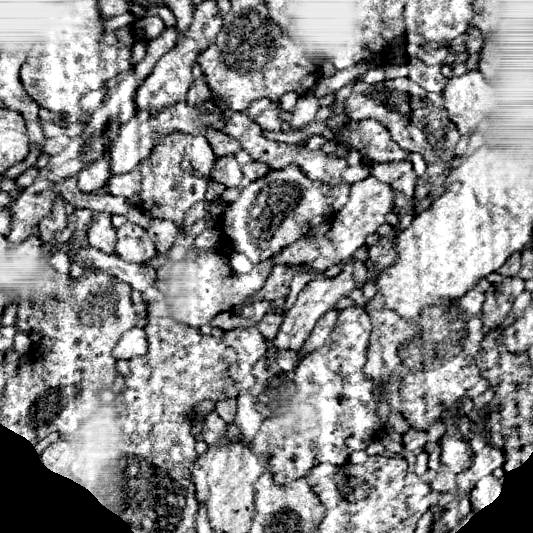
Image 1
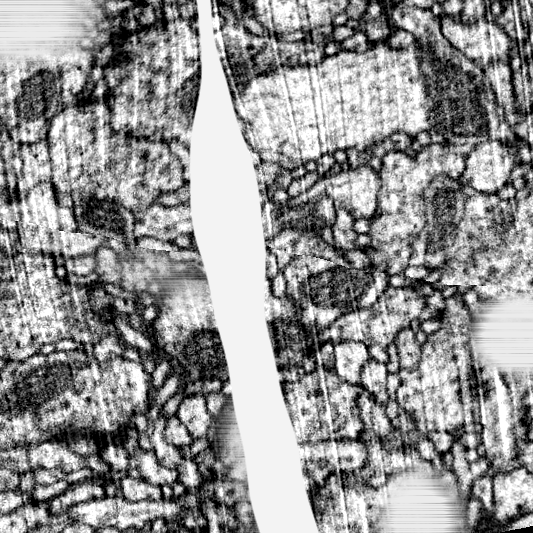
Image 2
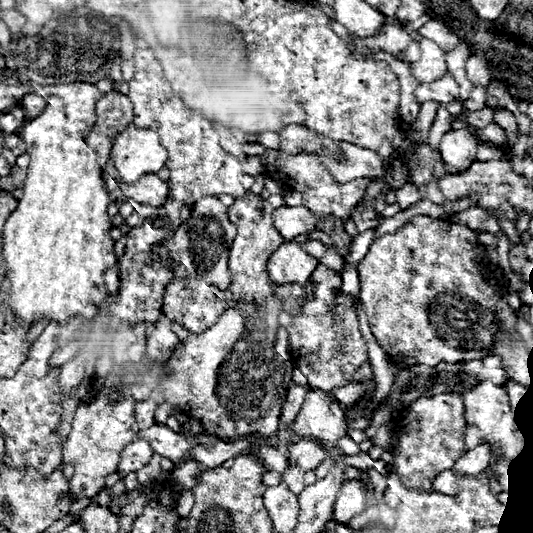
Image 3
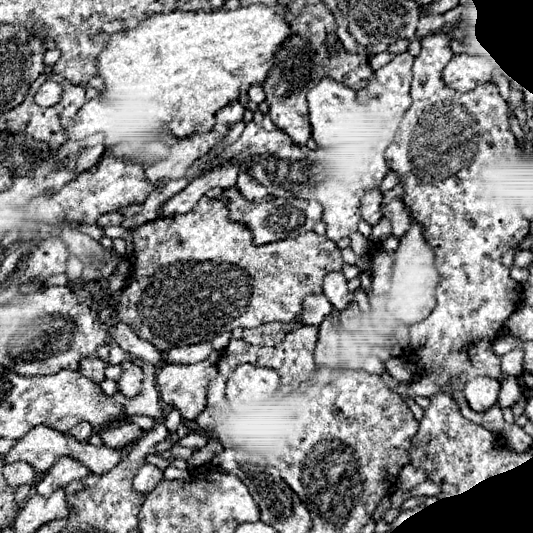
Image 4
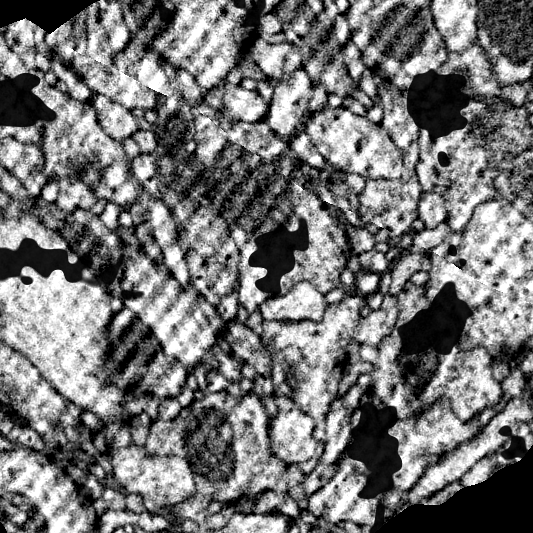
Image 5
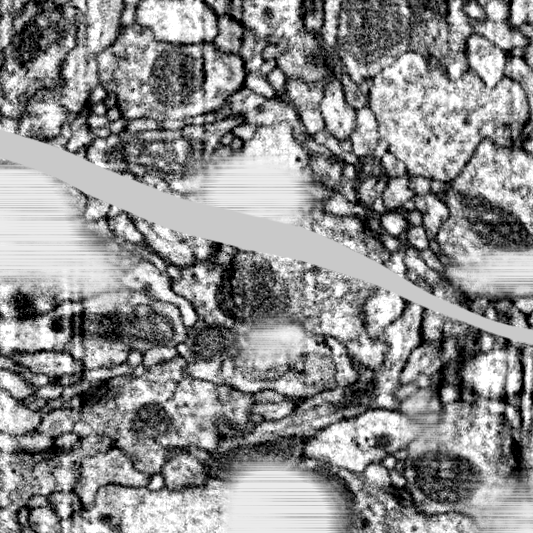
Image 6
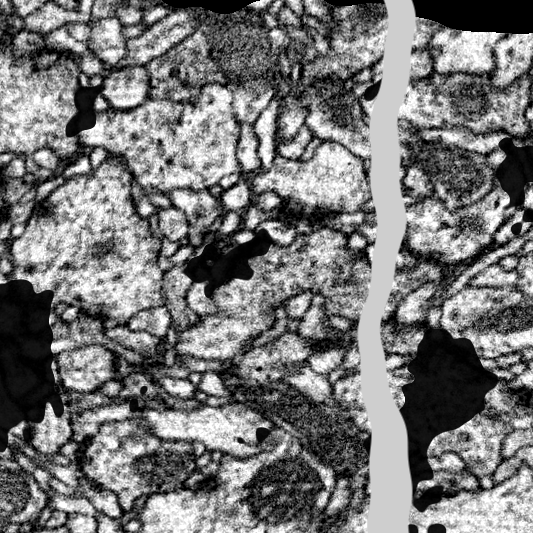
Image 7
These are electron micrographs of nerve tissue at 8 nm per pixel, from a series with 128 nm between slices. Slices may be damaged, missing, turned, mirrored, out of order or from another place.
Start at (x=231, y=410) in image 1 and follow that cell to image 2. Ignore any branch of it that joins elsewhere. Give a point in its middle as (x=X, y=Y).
(x=107, y=264)

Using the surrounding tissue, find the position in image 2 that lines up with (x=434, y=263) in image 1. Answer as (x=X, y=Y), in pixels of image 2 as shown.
(x=318, y=117)

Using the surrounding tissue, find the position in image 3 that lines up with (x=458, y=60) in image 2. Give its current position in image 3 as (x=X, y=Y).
(x=47, y=33)

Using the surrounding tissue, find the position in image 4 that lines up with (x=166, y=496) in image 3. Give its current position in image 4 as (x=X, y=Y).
(x=42, y=282)

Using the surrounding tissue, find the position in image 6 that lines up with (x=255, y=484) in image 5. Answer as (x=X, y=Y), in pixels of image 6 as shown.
(x=505, y=453)

